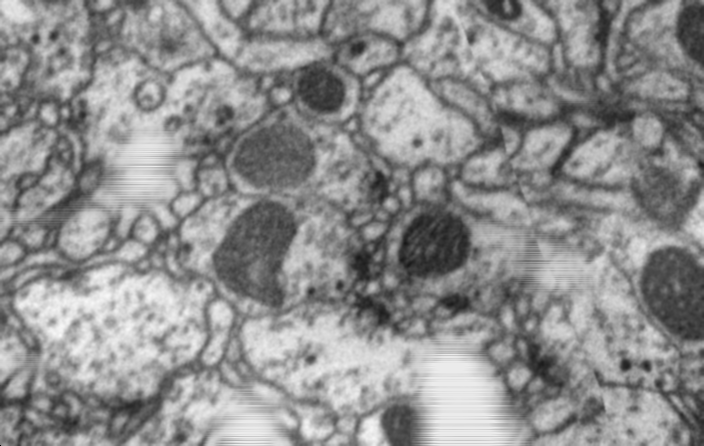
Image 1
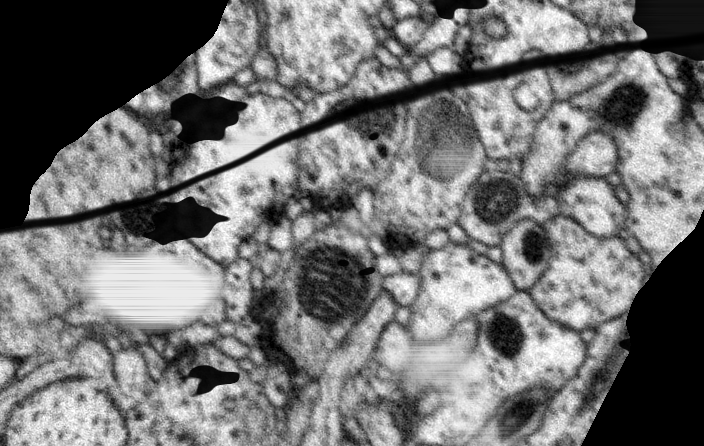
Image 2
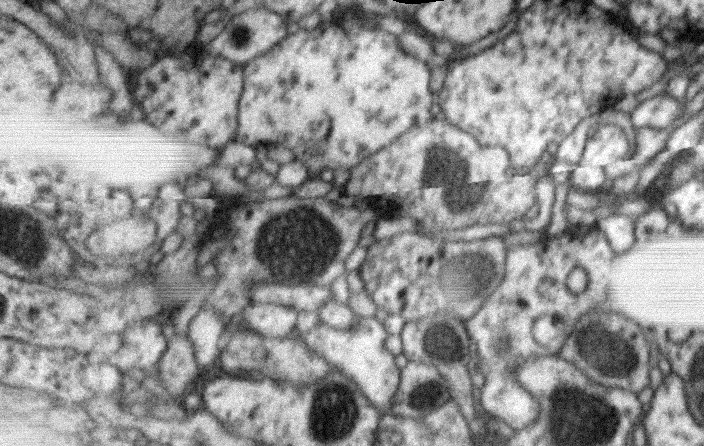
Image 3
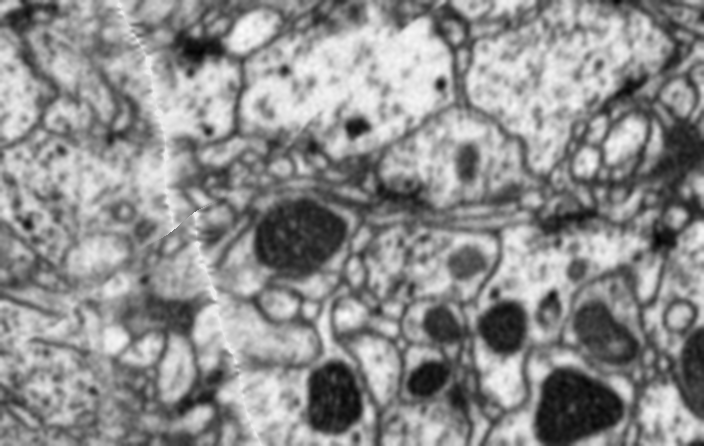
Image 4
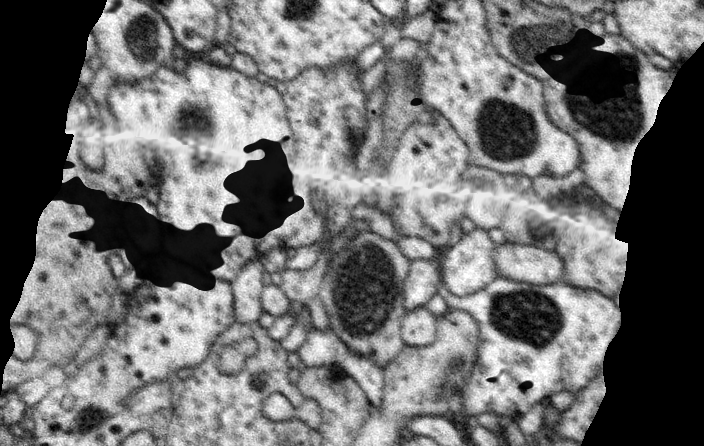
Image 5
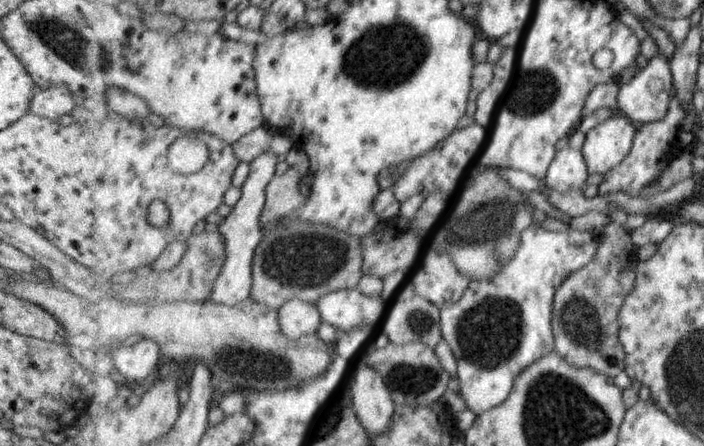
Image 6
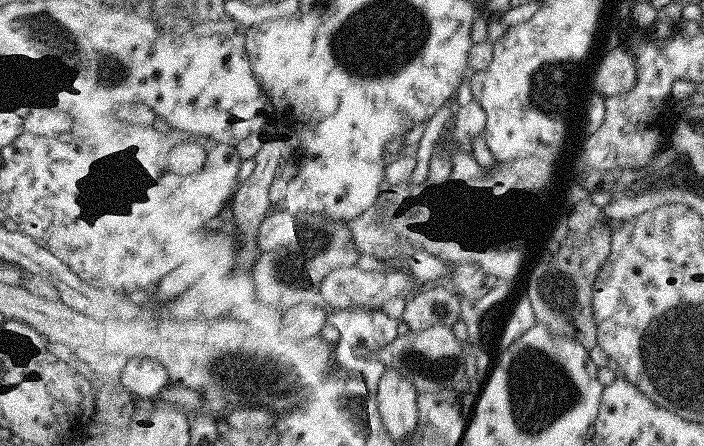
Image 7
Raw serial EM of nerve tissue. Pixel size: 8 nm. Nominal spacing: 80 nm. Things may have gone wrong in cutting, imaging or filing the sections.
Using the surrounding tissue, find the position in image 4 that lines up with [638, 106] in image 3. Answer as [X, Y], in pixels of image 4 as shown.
[659, 91]

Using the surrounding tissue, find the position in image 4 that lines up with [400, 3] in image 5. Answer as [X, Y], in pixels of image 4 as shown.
[584, 179]

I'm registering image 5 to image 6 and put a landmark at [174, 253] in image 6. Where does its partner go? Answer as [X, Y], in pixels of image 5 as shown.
[314, 408]

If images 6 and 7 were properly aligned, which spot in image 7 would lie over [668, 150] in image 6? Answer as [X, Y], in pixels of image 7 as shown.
[640, 125]

